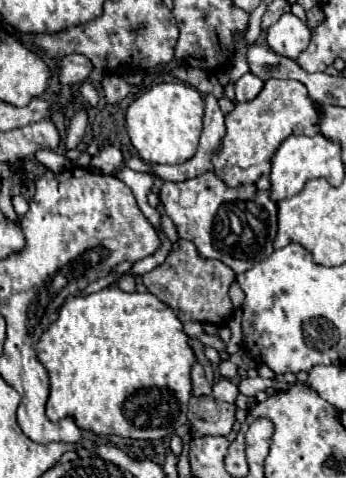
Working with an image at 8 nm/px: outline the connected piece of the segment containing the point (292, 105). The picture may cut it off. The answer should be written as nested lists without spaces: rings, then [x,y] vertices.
[[[269,79],[253,101],[237,103],[235,109],[225,115],[225,127],[227,133],[219,151],[213,155],[213,171],[227,183],[227,187],[239,187],[241,183],[251,185],[261,175],[269,175],[269,161],[281,141],[289,135],[317,135],[319,113],[303,83],[291,79]]]

